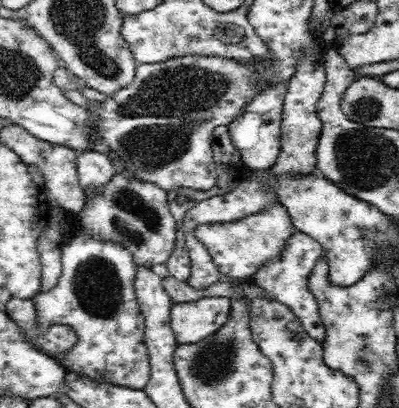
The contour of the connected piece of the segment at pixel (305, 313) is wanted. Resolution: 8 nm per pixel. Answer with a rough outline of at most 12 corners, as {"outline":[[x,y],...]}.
{"outline":[[294,230],[280,257],[262,264],[252,282],[288,305],[303,330],[325,339],[308,276],[325,254]]}

